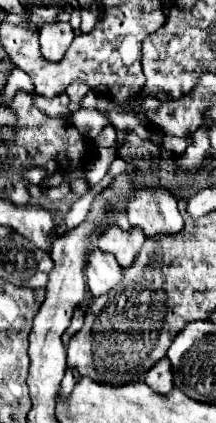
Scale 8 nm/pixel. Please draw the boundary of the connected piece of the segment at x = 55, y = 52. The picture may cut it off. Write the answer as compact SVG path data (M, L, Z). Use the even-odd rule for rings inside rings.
M52 22L52 24L44 24L40 28L40 50L42 56L50 62L58 62L62 60L62 56L66 54L66 48L70 46L74 38L74 32L70 28L70 24L60 24L60 22Z

